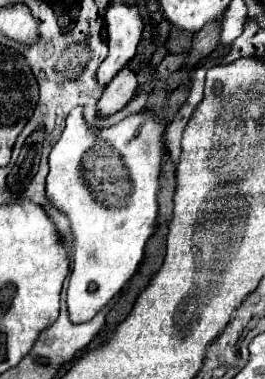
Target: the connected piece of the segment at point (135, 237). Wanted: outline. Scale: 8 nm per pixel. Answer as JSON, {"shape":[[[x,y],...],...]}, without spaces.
{"shape":[[[76,107],[70,111],[68,119],[66,119],[66,127],[58,139],[58,143],[52,147],[52,153],[50,153],[50,173],[46,177],[46,193],[48,193],[48,199],[68,215],[70,223],[72,223],[72,249],[74,249],[74,261],[72,261],[72,275],[70,275],[70,285],[68,285],[68,297],[66,297],[66,305],[68,305],[68,313],[70,313],[70,321],[72,323],[86,323],[90,321],[126,283],[128,279],[136,273],[136,267],[138,263],[142,261],[144,257],[144,245],[146,241],[150,239],[150,235],[154,233],[154,227],[156,227],[156,217],[158,217],[158,191],[160,191],[160,167],[162,167],[162,135],[164,135],[164,127],[156,121],[156,117],[152,113],[136,113],[136,115],[128,115],[124,121],[120,121],[118,125],[114,127],[108,127],[108,129],[100,129],[100,131],[92,131],[84,117],[82,117],[82,109]]]}

